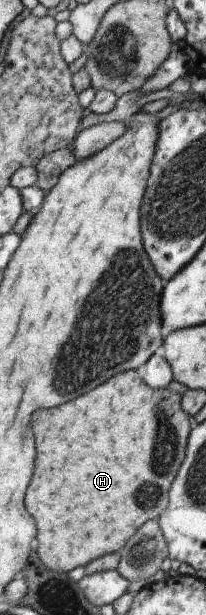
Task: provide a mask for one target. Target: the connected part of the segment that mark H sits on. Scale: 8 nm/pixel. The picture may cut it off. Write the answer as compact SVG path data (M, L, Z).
M124 371L118 373L114 377L110 377L108 381L104 381L102 385L98 385L96 389L60 405L54 409L46 409L46 411L34 411L34 415L30 417L30 429L34 433L34 445L36 445L36 461L34 461L34 475L30 479L30 485L26 489L26 497L24 497L24 505L26 511L30 513L30 517L36 521L36 541L38 541L38 557L42 561L42 565L50 571L66 571L69 572L76 567L86 566L88 561L106 555L106 553L114 553L121 550L126 539L134 535L136 529L150 519L157 519L160 513L166 507L166 497L170 483L178 472L178 467L184 459L185 448L187 445L188 433L190 432L190 416L188 416L182 407L180 407L180 396L174 391L170 391L167 387L153 389L148 387L136 371Z

